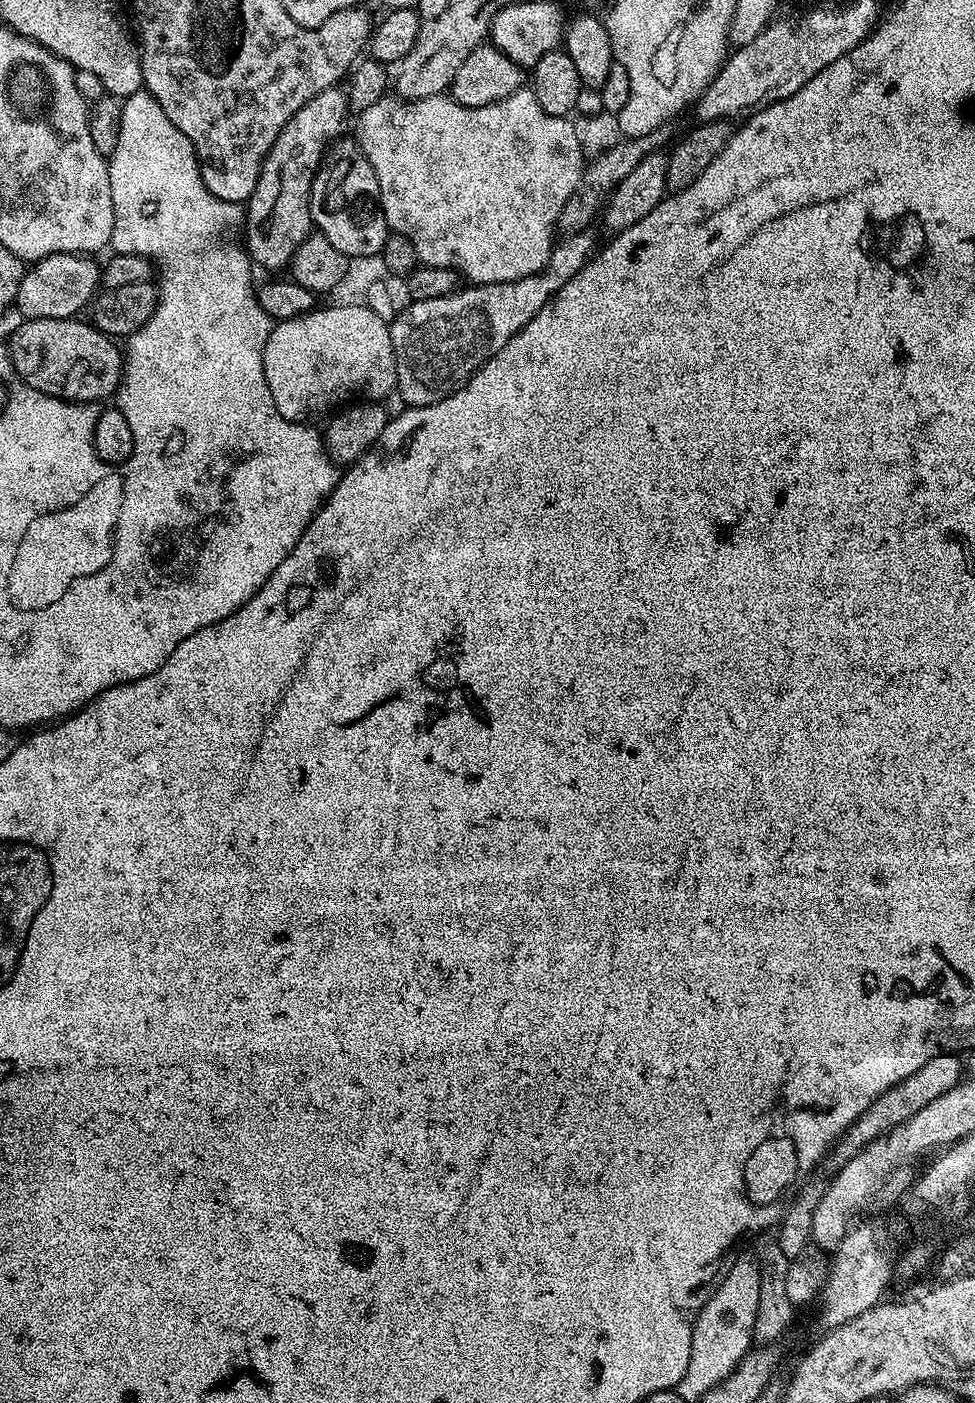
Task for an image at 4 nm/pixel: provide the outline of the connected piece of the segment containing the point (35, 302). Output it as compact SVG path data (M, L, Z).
M67 252L66 254L50 254L46 258L35 261L25 271L22 282L18 286L18 294L16 295L16 303L14 307L24 316L25 320L37 320L38 318L66 318L71 320L79 317L80 312L91 305L94 297L97 295L98 289L101 287L101 265L95 264L95 259L85 258L83 255L75 252Z

